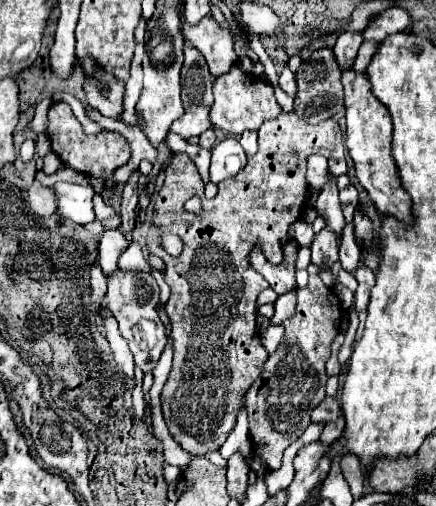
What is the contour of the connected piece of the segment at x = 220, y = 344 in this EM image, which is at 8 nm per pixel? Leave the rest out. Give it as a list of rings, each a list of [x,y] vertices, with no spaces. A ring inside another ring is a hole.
[[[281,112],[275,120],[267,120],[259,128],[259,152],[247,160],[247,166],[237,176],[217,184],[219,194],[213,200],[205,198],[203,180],[187,154],[175,154],[165,170],[163,188],[155,196],[155,214],[147,232],[147,250],[167,264],[165,282],[171,288],[171,298],[165,310],[173,330],[173,370],[161,390],[161,408],[171,436],[185,452],[207,454],[221,448],[235,426],[245,392],[257,380],[269,356],[267,352],[257,352],[257,340],[261,338],[257,335],[257,328],[253,328],[253,312],[245,312],[245,316],[241,316],[241,304],[237,304],[237,296],[241,296],[241,276],[249,272],[249,256],[255,246],[261,246],[261,252],[272,264],[282,262],[281,242],[289,238],[287,230],[297,218],[301,218],[301,208],[305,204],[305,194],[309,188],[305,180],[305,162],[311,154],[321,154],[325,158],[345,156],[339,124],[335,120],[325,120],[313,126],[297,118],[295,112]],[[193,196],[201,198],[201,214],[193,214],[183,208],[183,204]],[[159,228],[183,238],[185,248],[181,256],[173,258],[159,246]],[[217,292],[221,292],[221,296],[233,296],[233,300],[217,300]],[[211,416],[219,420],[203,426],[203,418]]]

